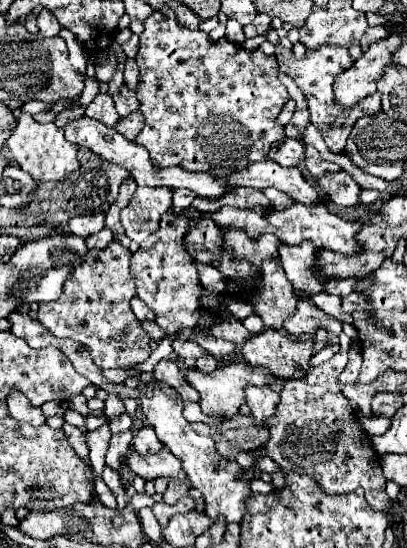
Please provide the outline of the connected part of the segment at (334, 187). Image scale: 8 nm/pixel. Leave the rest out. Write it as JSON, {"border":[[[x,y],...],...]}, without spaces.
{"border":[[[337,171],[337,173],[325,173],[323,177],[315,179],[319,189],[325,193],[325,197],[329,201],[333,201],[339,207],[353,207],[359,205],[359,185],[353,181],[351,175],[347,175],[345,171]]]}

